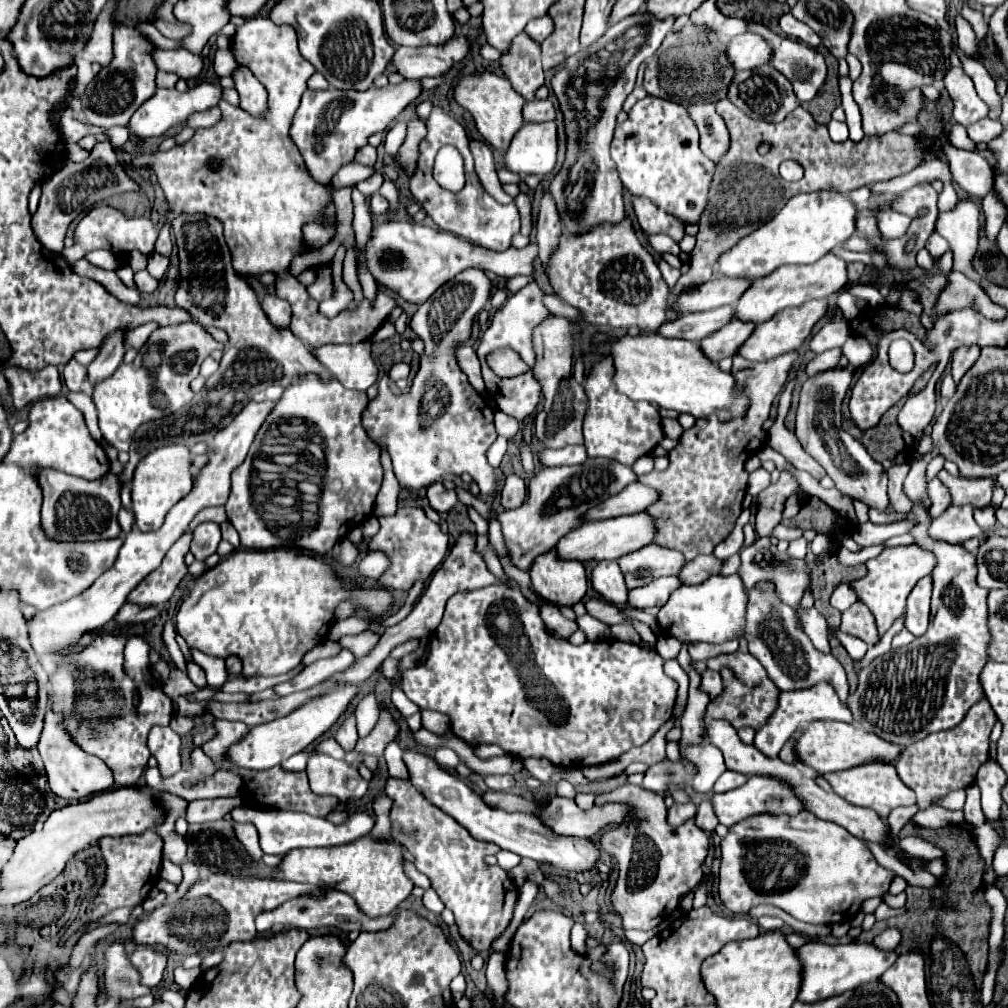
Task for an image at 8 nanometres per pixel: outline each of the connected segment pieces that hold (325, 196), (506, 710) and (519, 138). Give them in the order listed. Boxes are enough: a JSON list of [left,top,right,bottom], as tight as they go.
[[132,17,395,349],[381,585,679,769],[505,123,557,175]]

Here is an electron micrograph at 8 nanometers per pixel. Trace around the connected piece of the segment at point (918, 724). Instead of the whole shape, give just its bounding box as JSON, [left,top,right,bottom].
[847,507,991,747]

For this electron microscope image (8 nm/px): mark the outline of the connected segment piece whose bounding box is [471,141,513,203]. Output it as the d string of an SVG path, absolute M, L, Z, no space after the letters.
M471 141L471 153L475 157L475 171L479 175L481 185L485 187L485 191L499 203L511 203L513 197L509 197L501 189L501 181L499 181L497 169L495 169L495 155L493 155L491 147L485 141Z

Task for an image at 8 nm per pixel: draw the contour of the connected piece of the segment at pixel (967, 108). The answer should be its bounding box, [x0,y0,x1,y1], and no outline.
[945,67,989,127]

